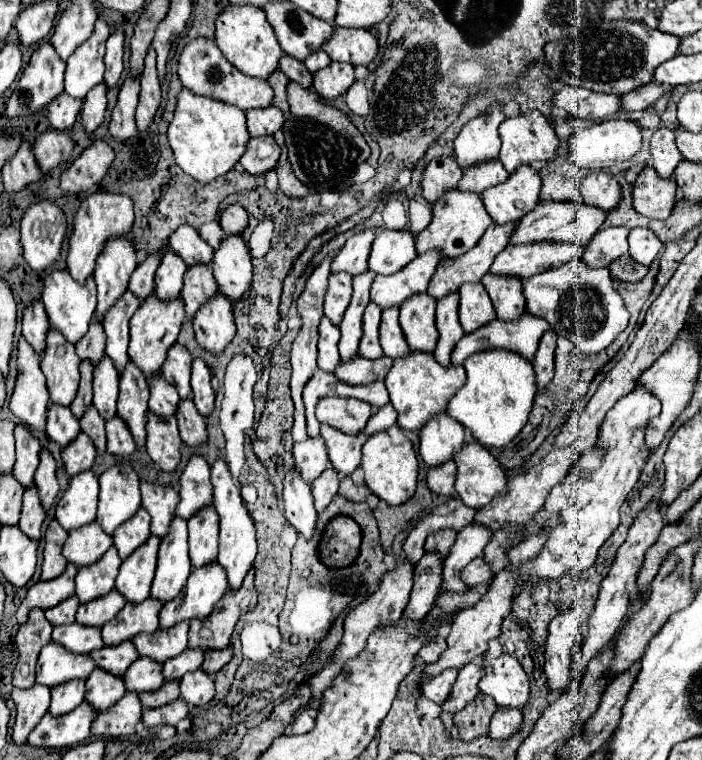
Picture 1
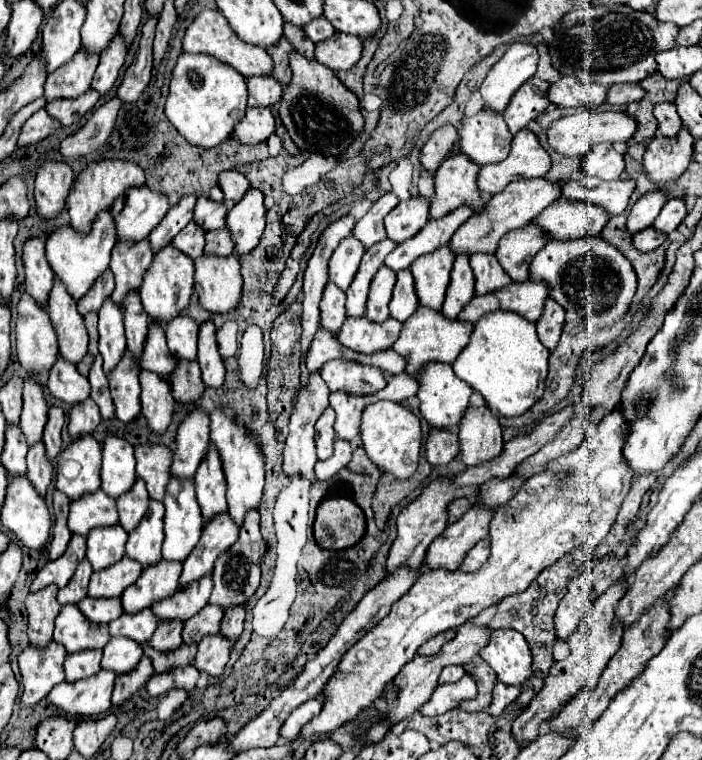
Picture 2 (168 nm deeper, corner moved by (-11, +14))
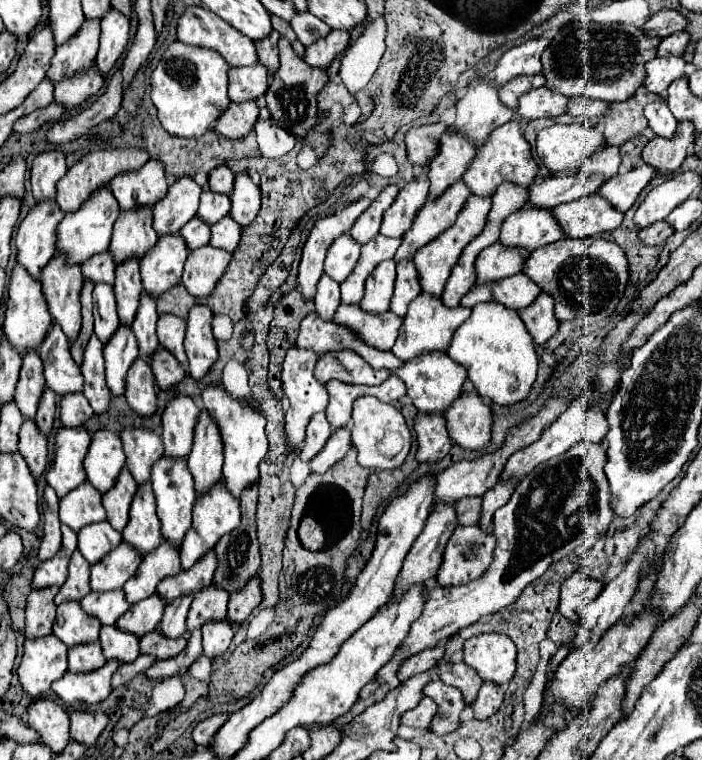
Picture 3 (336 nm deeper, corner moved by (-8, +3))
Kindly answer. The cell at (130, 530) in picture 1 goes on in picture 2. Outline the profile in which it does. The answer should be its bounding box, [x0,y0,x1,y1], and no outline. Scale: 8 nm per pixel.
[115,478,149,532]

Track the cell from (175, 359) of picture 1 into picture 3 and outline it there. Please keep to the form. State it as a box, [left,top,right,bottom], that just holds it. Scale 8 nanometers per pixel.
[158,315,186,367]

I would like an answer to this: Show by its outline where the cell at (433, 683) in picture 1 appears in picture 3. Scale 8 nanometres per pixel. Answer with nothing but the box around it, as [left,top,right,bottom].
[424,681,464,733]

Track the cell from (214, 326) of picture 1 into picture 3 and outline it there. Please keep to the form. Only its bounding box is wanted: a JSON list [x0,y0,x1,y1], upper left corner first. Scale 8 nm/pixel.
[182,245,230,299]

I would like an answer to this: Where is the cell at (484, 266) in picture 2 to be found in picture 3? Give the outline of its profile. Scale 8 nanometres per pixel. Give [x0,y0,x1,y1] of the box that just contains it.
[476,241,526,285]

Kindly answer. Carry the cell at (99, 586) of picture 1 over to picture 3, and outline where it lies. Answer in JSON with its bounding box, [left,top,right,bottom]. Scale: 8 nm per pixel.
[78,521,122,565]

